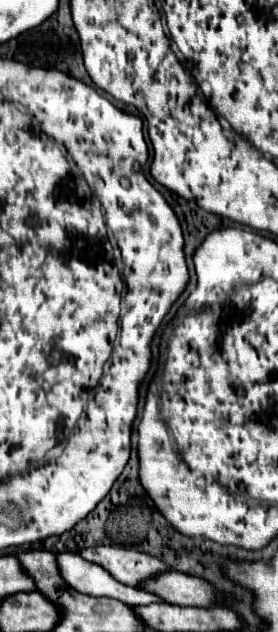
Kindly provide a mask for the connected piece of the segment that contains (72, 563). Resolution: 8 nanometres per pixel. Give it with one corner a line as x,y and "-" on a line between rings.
58,553
58,563
62,567
62,577
66,577
66,583
80,593
92,597
112,597
132,607
162,603
162,599
154,593
142,591
140,587
122,585
102,565
86,561
78,553

